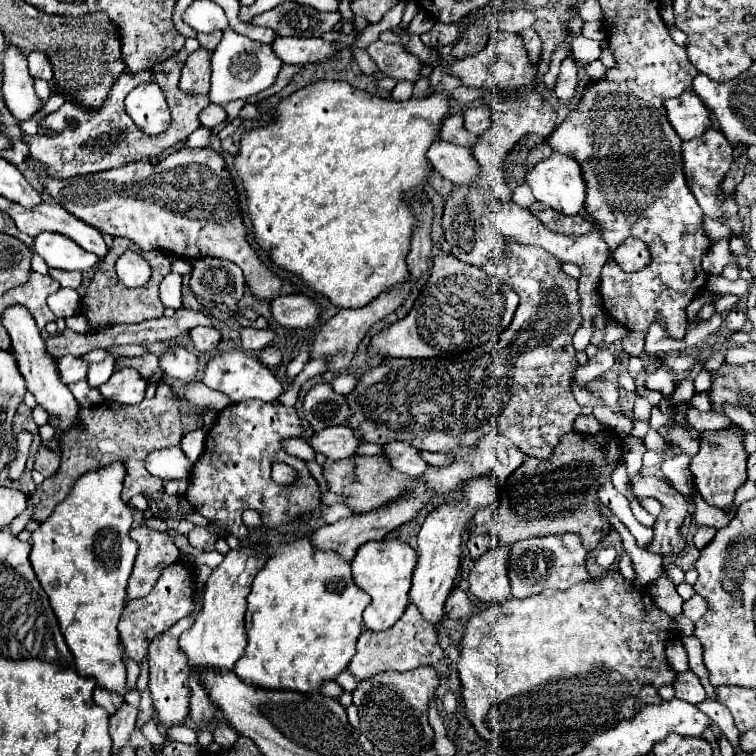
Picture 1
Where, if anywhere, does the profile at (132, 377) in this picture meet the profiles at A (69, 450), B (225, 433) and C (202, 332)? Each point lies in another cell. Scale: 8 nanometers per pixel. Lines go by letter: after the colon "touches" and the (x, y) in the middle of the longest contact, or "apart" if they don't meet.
A: touches (123, 403)
B: apart
C: apart

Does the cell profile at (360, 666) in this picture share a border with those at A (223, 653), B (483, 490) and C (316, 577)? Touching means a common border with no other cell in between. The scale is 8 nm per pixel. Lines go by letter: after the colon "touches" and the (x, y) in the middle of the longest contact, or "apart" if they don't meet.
A: apart
B: touches (421, 614)
C: touches (355, 649)

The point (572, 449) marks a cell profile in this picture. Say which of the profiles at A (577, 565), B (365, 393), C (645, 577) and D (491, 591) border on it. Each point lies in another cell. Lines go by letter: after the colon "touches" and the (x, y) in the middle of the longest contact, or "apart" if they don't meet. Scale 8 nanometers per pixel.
A: touches (554, 534)
B: touches (553, 451)
C: touches (604, 516)
D: touches (502, 542)

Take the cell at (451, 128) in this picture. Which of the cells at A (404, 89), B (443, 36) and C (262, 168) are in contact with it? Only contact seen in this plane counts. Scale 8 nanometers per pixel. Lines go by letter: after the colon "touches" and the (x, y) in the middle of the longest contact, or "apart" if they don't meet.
A: apart
B: apart
C: touches (440, 125)

